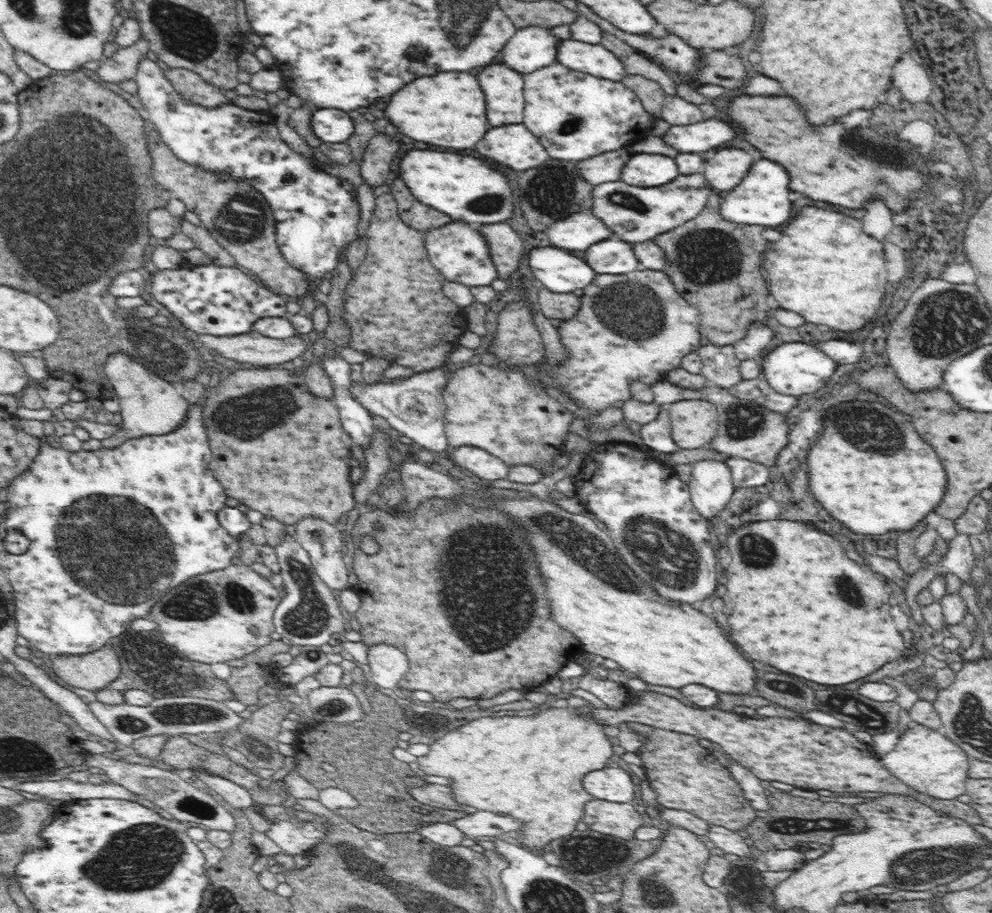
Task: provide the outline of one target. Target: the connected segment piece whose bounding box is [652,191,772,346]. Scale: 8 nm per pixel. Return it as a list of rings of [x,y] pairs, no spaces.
[[[713,192],[702,212],[684,224],[655,236],[652,240],[662,247],[666,257],[663,271],[670,277],[676,290],[699,312],[699,333],[714,346],[732,345],[746,336],[752,322],[765,322],[772,305],[768,281],[762,271],[764,251],[770,247],[768,238],[762,237],[762,228],[756,225],[737,225],[720,213],[722,193]]]

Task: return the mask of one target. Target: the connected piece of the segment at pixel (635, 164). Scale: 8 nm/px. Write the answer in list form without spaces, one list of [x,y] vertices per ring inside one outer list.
[[[634,153],[628,160],[622,172],[622,180],[626,184],[639,186],[640,188],[652,188],[662,186],[678,176],[676,162],[668,156],[660,154]]]

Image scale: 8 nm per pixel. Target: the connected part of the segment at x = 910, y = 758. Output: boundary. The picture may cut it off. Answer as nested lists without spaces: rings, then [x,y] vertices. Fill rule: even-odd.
[[[915,723],[899,735],[894,750],[882,755],[880,759],[884,767],[896,778],[932,798],[950,800],[966,793],[965,782],[969,779],[970,758],[964,749],[946,738],[941,730]]]

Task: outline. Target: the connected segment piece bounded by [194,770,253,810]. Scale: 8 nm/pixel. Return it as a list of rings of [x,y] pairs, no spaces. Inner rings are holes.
[[[194,770],[195,776],[201,785],[206,789],[211,789],[215,794],[220,794],[221,798],[237,810],[244,810],[253,805],[252,795],[246,788],[223,778],[222,776],[213,776],[203,770]]]

